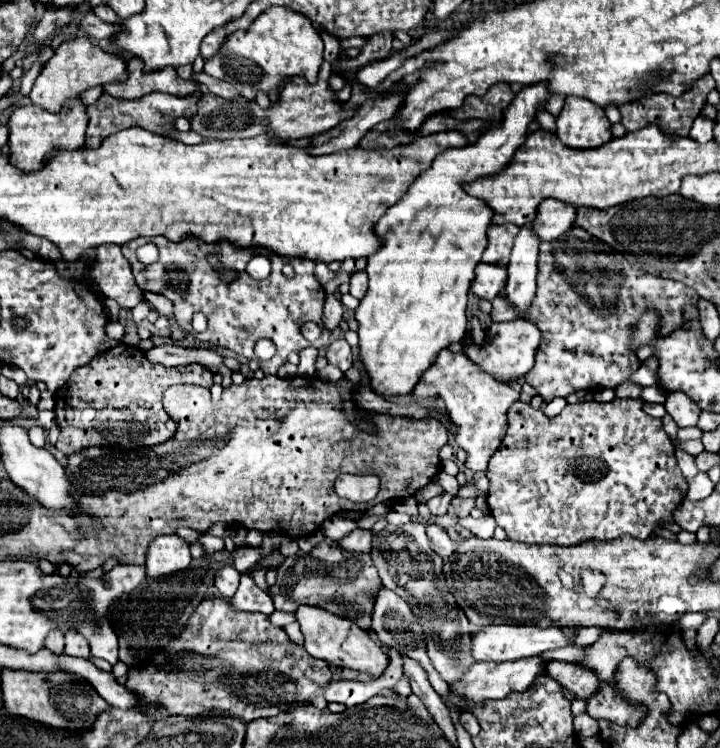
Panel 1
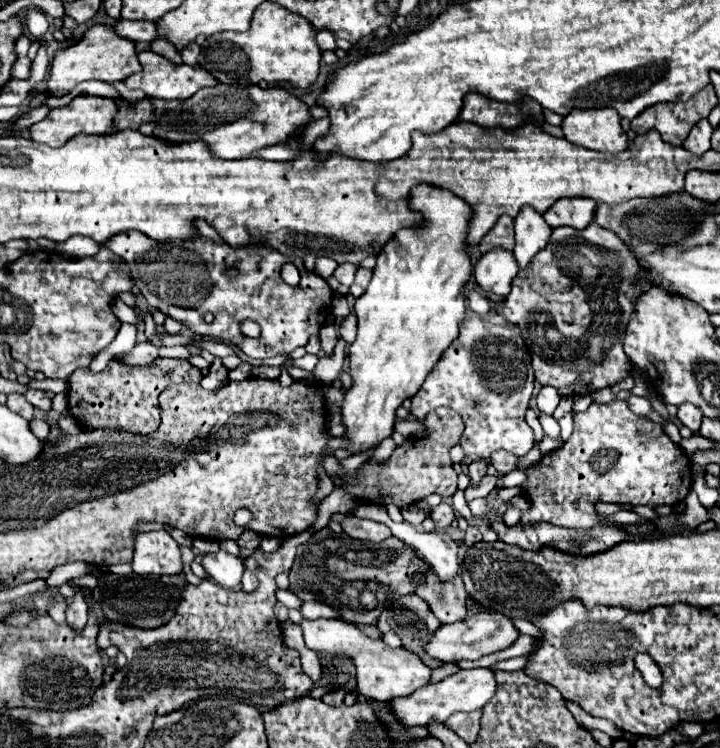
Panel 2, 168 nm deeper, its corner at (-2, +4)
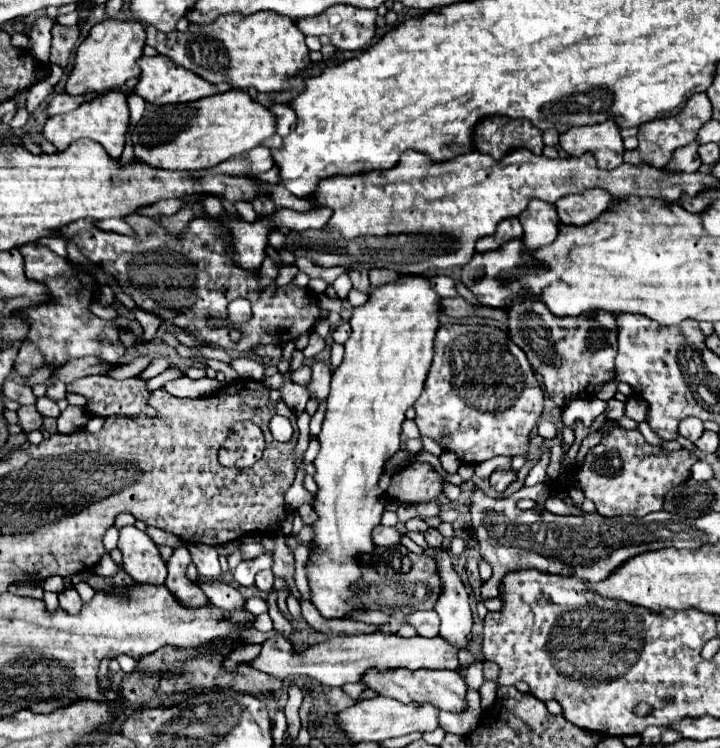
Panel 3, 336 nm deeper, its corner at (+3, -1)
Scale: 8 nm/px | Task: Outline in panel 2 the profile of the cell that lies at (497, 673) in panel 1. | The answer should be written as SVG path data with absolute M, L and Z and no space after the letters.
M472 668L472 670L460 670L458 674L452 674L446 680L442 680L442 682L428 684L428 686L416 690L410 696L392 698L392 700L388 700L388 704L390 704L390 712L394 714L394 718L404 728L412 728L412 726L426 726L432 720L442 724L454 712L480 710L494 696L494 692L496 692L494 672L490 668Z

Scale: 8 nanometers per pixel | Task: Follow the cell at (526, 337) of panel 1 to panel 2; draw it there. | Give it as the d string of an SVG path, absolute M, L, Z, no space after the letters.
M488 314L486 318L470 316L460 322L460 334L444 350L420 392L412 398L410 412L422 422L426 414L438 406L454 408L466 424L460 446L470 458L490 458L496 450L524 456L536 446L532 428L526 424L526 410L532 392L534 372L520 328L498 314Z

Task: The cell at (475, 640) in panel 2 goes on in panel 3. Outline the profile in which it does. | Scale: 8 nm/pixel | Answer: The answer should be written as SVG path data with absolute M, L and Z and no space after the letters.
M385 633L343 635L343 637L333 637L323 643L311 645L305 651L295 651L289 639L285 637L271 637L263 643L261 653L251 661L251 665L283 681L291 681L297 675L307 675L307 677L321 681L323 685L341 687L345 683L357 683L369 667L377 667L377 669L391 669L391 667L457 669L457 653L459 649L439 635L437 637L415 635L409 639L401 639L401 637L385 635Z

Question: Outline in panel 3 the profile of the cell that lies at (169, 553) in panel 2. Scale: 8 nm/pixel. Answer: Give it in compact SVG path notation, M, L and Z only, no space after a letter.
M123 527L119 531L119 545L123 553L123 571L137 583L163 585L167 579L167 563L163 561L157 543L137 527Z

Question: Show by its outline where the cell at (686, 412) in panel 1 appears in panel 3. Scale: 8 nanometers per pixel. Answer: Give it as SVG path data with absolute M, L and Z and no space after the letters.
M687 417L679 423L679 433L691 441L697 441L703 433L703 421L701 419L695 419L695 417Z

